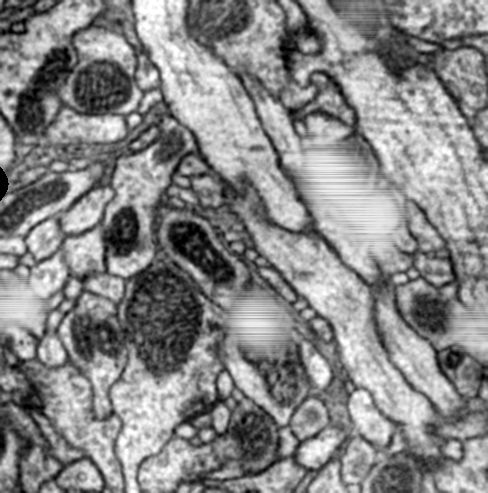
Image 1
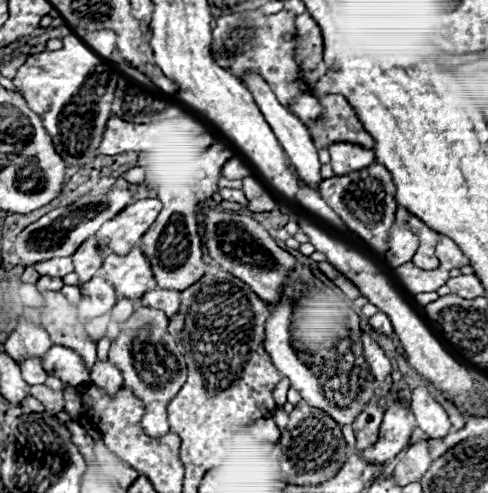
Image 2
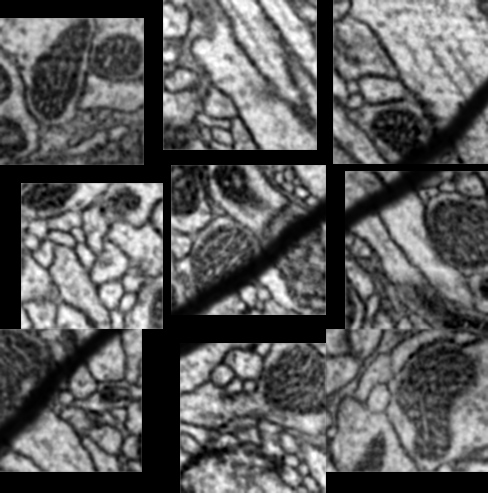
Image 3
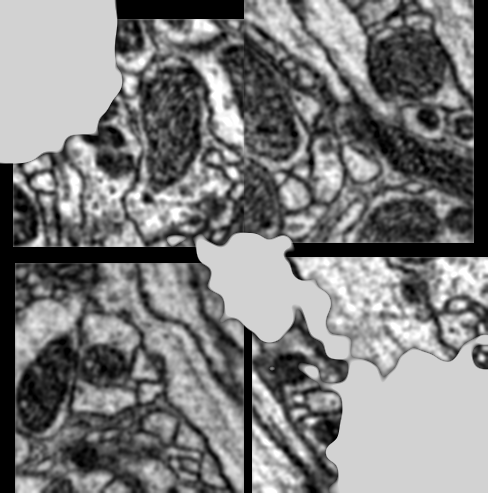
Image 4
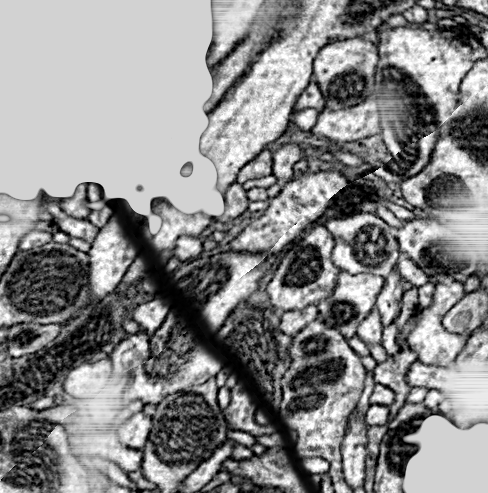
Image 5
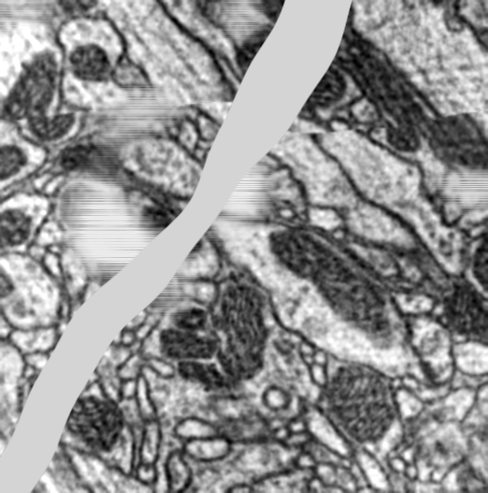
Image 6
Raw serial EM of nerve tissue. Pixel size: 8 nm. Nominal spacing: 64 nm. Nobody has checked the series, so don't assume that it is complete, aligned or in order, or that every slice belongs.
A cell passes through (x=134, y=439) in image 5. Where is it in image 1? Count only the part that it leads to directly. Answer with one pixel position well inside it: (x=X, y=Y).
(x=312, y=417)

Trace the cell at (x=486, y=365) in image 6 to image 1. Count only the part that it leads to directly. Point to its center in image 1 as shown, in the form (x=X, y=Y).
(x=366, y=418)

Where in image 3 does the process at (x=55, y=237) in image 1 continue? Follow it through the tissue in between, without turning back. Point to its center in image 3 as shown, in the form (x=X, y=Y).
(x=95, y=225)

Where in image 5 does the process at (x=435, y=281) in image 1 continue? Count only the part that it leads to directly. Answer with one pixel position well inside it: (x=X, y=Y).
(x=35, y=239)

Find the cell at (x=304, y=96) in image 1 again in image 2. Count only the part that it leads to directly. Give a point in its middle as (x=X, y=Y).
(x=307, y=108)

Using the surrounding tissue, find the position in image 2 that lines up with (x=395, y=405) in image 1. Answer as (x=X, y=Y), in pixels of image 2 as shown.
(x=455, y=399)

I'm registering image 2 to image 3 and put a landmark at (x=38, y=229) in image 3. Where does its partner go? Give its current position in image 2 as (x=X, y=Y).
(x=28, y=279)

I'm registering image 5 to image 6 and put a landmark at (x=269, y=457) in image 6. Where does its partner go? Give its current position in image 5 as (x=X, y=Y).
(x=276, y=474)

